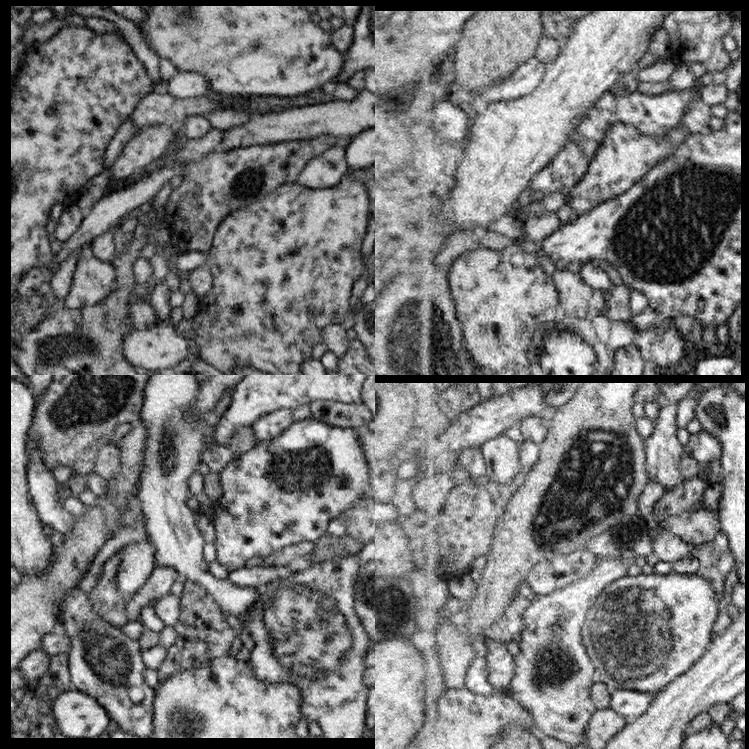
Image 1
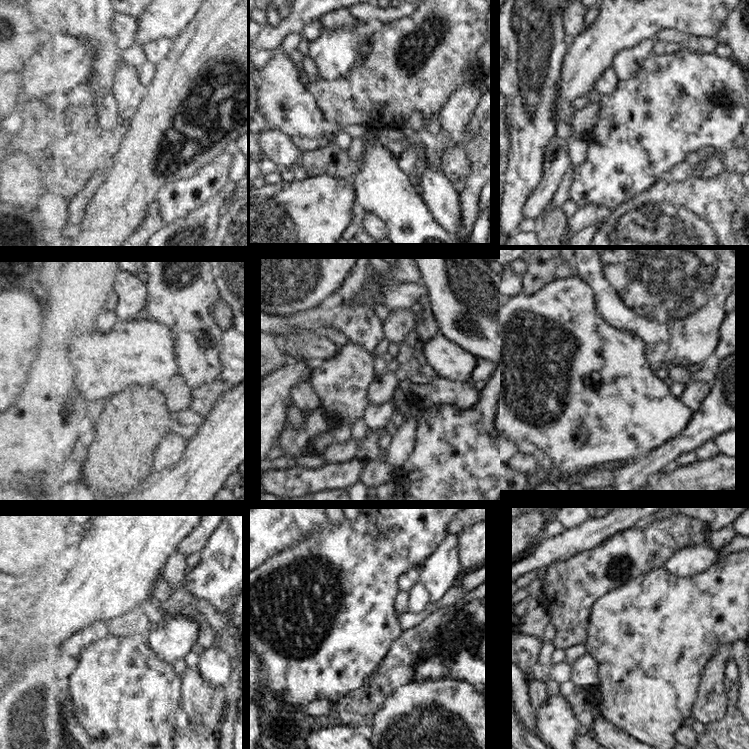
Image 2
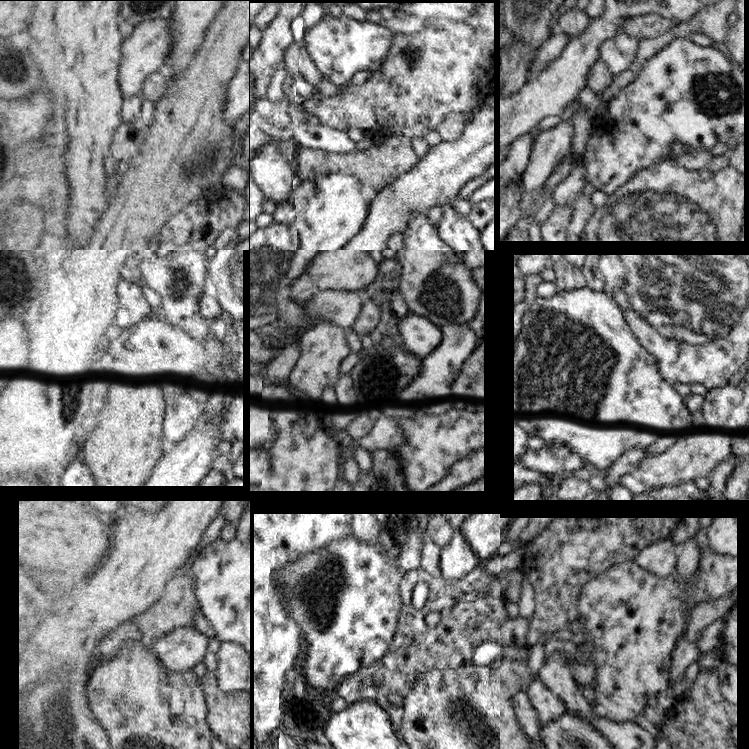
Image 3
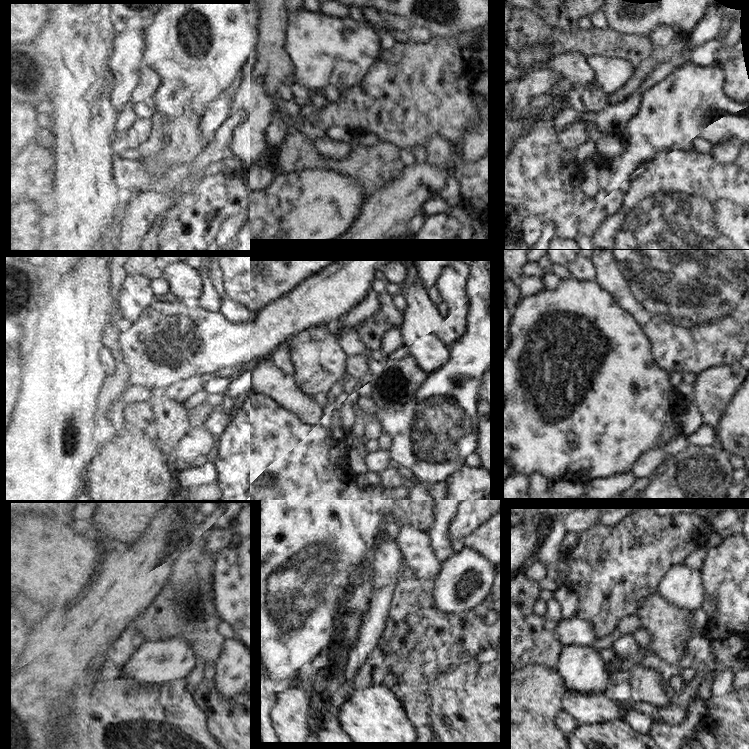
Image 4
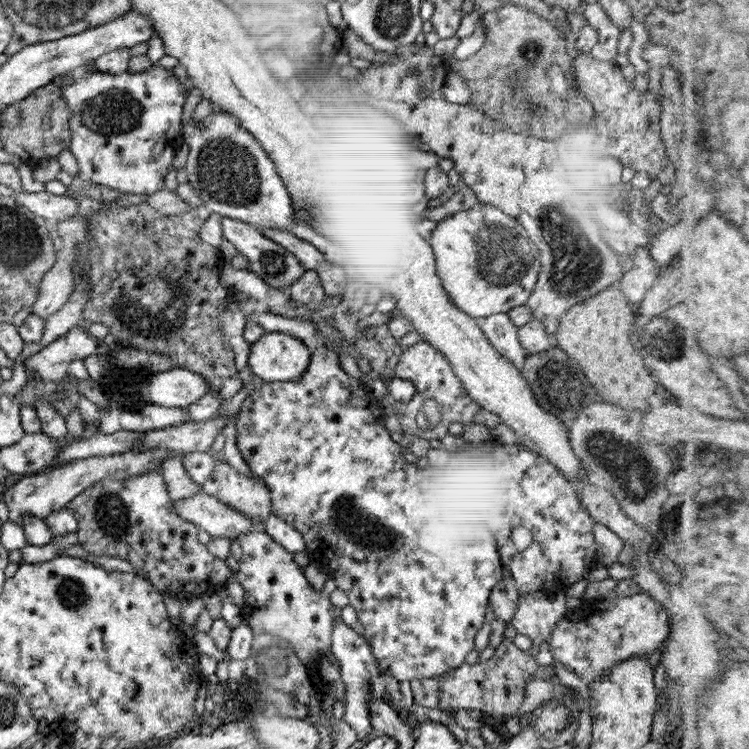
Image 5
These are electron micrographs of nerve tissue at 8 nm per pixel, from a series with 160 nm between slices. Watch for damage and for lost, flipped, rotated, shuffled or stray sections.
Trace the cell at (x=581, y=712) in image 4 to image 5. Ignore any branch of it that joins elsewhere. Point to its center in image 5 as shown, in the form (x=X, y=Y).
(x=292, y=742)

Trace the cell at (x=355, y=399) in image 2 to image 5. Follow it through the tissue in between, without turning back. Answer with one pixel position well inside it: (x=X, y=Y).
(x=420, y=364)

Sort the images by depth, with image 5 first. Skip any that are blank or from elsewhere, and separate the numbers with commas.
5, 1, 2, 3, 4

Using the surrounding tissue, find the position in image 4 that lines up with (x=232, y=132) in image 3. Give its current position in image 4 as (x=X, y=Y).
(x=234, y=118)

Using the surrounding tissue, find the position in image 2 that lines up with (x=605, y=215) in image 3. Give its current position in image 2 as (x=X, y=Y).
(x=610, y=222)

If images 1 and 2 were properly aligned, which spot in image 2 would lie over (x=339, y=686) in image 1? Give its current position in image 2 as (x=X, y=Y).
(x=689, y=313)

